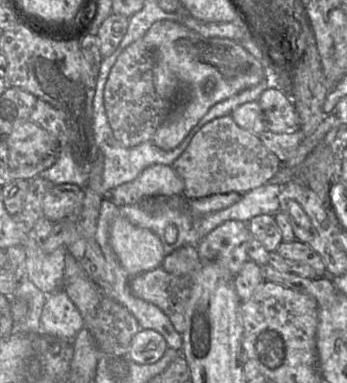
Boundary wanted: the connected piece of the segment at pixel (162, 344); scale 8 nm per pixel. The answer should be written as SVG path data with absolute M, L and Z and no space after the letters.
M140 329L129 345L127 357L135 364L153 364L160 360L168 349L165 339L152 329Z

